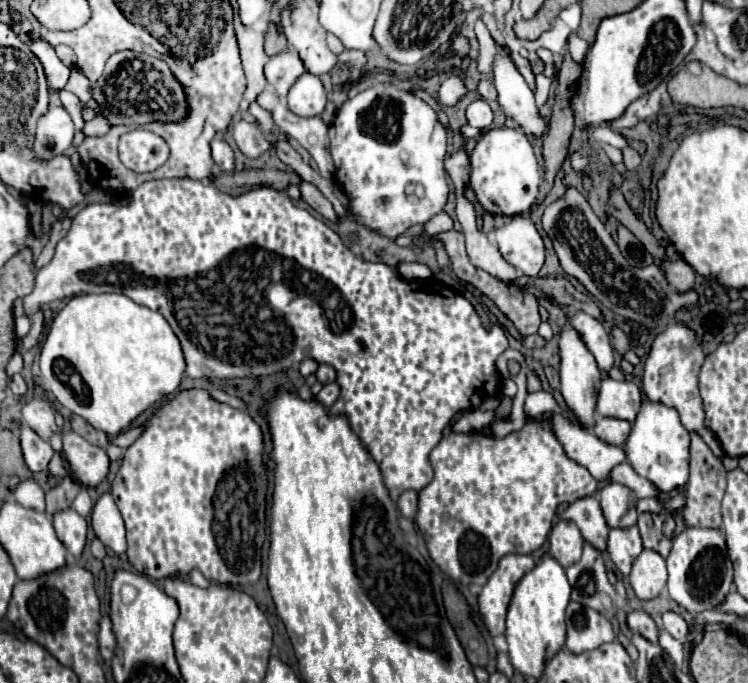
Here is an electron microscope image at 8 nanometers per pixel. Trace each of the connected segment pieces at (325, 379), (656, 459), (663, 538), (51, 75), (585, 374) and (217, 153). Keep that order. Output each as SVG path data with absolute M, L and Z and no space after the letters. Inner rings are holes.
M319 364L319 368L317 368L317 380L319 380L319 382L329 384L329 382L335 382L335 378L337 378L337 372L335 372L333 366L329 366L329 364Z
M643 402L639 414L631 426L631 432L623 444L627 462L633 470L653 482L659 492L673 492L687 484L687 448L689 434L683 428L679 414L673 408L667 408L657 402Z
M641 514L637 524L639 524L643 548L655 550L663 558L667 558L671 550L673 530L675 530L673 516L671 514Z
M33 38L31 50L33 50L35 56L41 60L41 64L43 64L43 68L45 68L45 76L47 76L47 80L49 80L49 86L55 88L55 90L65 88L65 84L67 84L67 80L69 80L69 76L71 76L71 68L65 66L65 64L57 58L53 46L47 44L47 42L41 42L41 40L37 40L37 38Z
M563 328L559 336L559 374L561 374L561 394L573 412L573 416L579 420L583 428L591 428L595 424L595 400L601 384L601 370L595 362L595 356L589 352L587 344L581 338L581 332L575 328Z
M213 140L211 142L211 152L213 152L213 160L215 164L223 170L223 172L233 172L235 168L235 154L233 148L225 142L225 140Z

